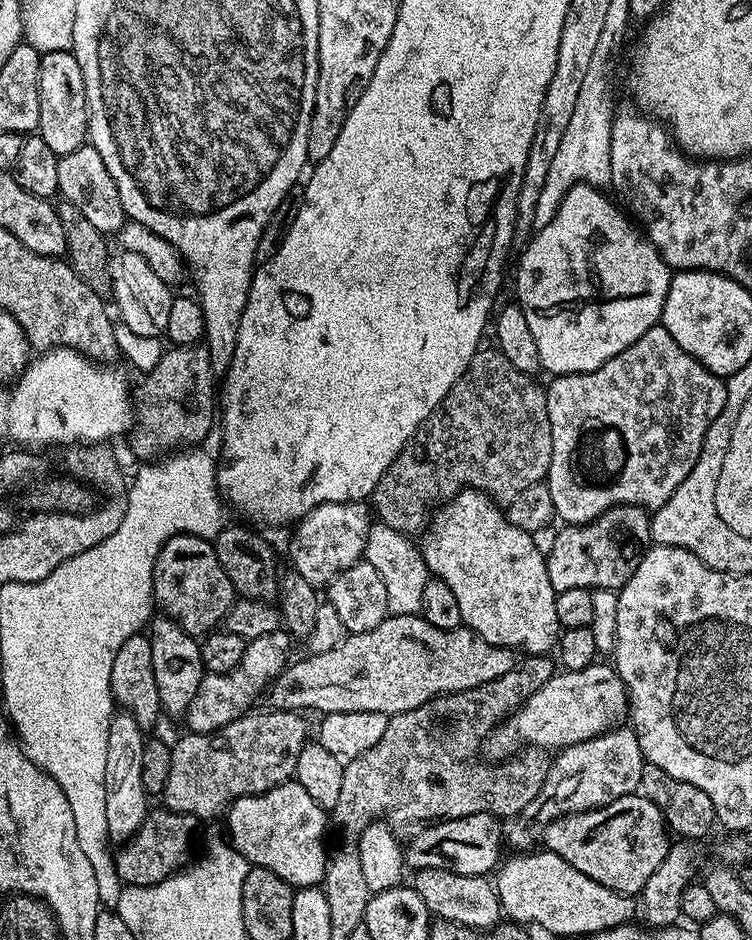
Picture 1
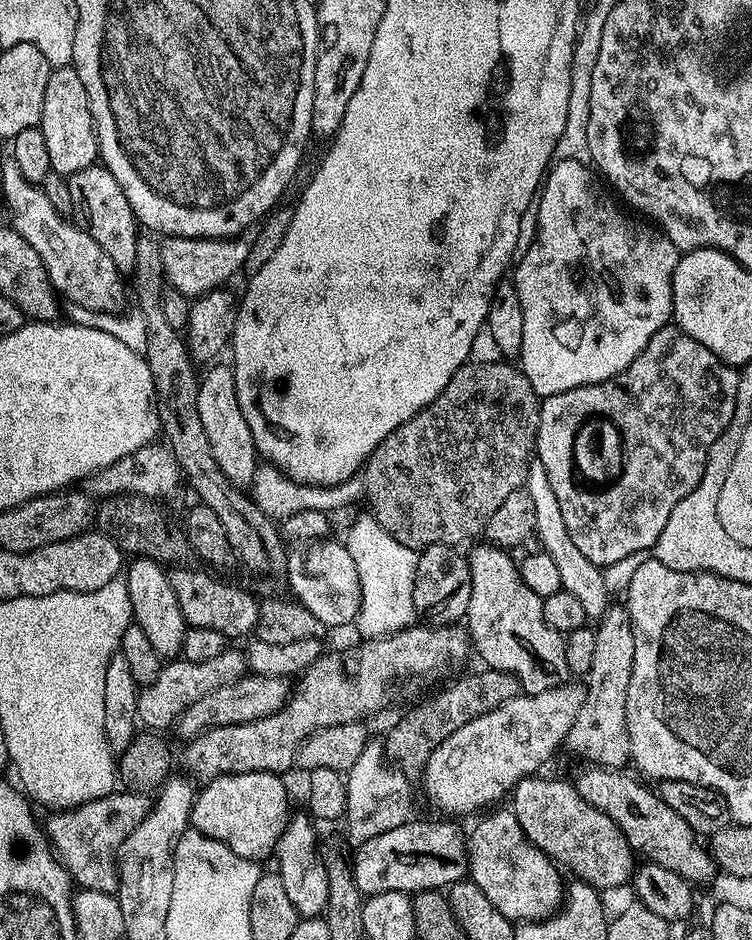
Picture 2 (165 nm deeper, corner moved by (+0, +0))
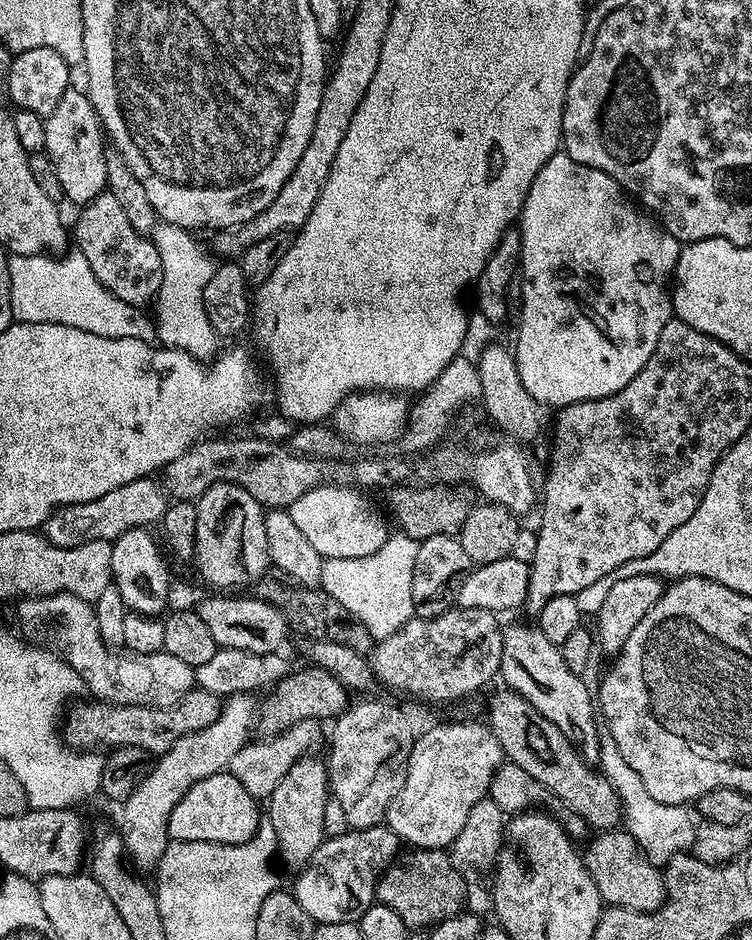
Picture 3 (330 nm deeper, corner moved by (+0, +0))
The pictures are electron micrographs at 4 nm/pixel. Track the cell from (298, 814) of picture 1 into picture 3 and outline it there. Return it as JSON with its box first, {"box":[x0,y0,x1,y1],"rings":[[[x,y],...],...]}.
{"box":[168,770,262,844],"rings":[[[225,770],[202,782],[194,782],[182,802],[170,810],[168,819],[169,841],[214,842],[215,844],[241,844],[250,839],[258,830],[262,819],[262,808],[255,796],[234,778],[231,771]]]}

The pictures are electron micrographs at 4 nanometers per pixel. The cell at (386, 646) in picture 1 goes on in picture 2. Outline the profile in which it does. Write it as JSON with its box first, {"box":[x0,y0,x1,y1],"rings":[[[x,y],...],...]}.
{"box":[174,674,290,742],"rings":[[[245,674],[234,682],[214,690],[214,694],[206,694],[206,698],[198,698],[194,706],[190,706],[176,720],[174,732],[181,736],[181,741],[187,742],[198,738],[204,732],[209,732],[222,726],[238,726],[246,722],[254,722],[279,712],[290,695],[289,681],[282,676],[254,676]]]}

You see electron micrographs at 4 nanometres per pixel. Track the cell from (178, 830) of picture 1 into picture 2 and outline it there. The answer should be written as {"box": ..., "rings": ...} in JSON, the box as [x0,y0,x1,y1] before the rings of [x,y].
{"box":[46,790,152,894],"rings":[[[116,790],[110,796],[91,800],[76,808],[53,811],[48,824],[46,820],[48,842],[61,866],[72,877],[73,885],[115,894],[120,888],[116,861],[122,842],[132,833],[134,826],[146,818],[151,808],[152,800],[145,793]]]}

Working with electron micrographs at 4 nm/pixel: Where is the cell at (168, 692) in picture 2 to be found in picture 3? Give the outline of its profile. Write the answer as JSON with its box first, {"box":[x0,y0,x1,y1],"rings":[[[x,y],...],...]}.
{"box":[16,594,197,708],"rings":[[[74,594],[30,596],[21,599],[16,606],[16,620],[20,623],[23,639],[39,642],[63,656],[65,662],[84,679],[85,689],[101,702],[155,708],[174,706],[174,702],[197,687],[196,669],[174,658],[174,654],[164,651],[154,654],[128,652],[119,656],[119,651],[104,644],[93,605]]]}

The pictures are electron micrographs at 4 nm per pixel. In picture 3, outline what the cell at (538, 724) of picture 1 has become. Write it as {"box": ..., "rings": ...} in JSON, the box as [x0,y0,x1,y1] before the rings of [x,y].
{"box":[386,723,506,849],"rings":[[[487,723],[480,724],[440,724],[429,732],[415,737],[412,754],[402,772],[402,779],[396,789],[396,796],[390,802],[386,817],[386,826],[405,845],[413,849],[447,849],[458,838],[462,825],[466,823],[466,814],[474,802],[488,796],[488,787],[494,778],[496,769],[505,763],[506,757],[498,738],[494,738]]]}

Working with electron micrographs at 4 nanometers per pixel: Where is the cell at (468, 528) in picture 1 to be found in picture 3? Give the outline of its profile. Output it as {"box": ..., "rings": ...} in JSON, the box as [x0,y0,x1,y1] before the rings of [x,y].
{"box":[499,624,599,762],"rings":[[[512,624],[503,629],[502,662],[499,675],[509,689],[517,692],[538,714],[542,714],[571,744],[575,744],[576,751],[589,762],[596,762],[599,758],[599,736],[595,729],[598,719],[594,709],[593,693],[588,692],[585,681],[577,673],[572,672],[562,662],[560,646],[550,642],[546,634],[540,632],[539,627],[527,628],[524,624]]]}

